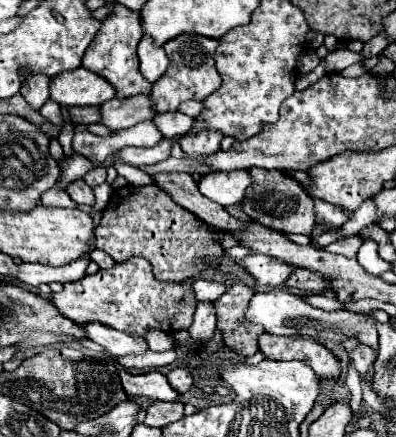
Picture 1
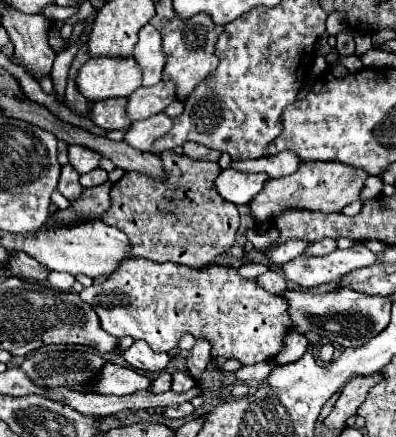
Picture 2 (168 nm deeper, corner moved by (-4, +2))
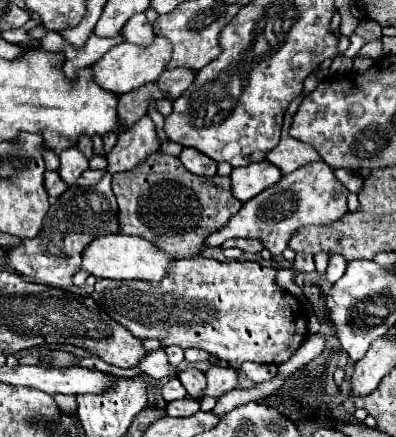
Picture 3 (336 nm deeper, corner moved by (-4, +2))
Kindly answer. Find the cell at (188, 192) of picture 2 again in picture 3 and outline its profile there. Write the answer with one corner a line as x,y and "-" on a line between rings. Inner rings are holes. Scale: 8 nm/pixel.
155,152
145,160
145,164
139,164
133,172
121,172
113,176
113,194
119,204
119,224
121,224
121,234
127,236
141,236
149,242
153,242
157,248
163,252
175,252
177,258
185,256
195,256
201,254
205,238
217,230
221,230
233,214
237,214
243,206
233,192
231,192
231,180
223,176
213,176
213,178
203,178
197,174
191,174
179,158
167,156
163,152

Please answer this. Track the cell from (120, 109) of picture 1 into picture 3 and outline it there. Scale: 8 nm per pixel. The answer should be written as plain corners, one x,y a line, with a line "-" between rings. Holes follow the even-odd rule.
173,68
173,70
165,70
157,84
161,86
161,90
165,90
169,96
177,98
181,96
195,80
195,70
191,68

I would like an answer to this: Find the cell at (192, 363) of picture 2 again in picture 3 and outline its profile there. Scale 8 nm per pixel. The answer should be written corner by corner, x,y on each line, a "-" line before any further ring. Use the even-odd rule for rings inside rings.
191,368
191,370
183,370
183,372
179,372
177,378
181,380
181,384
185,386
185,390
187,390
187,394
189,394
191,398
199,400
199,398
203,396
203,390
205,390
205,384
207,384
203,372

